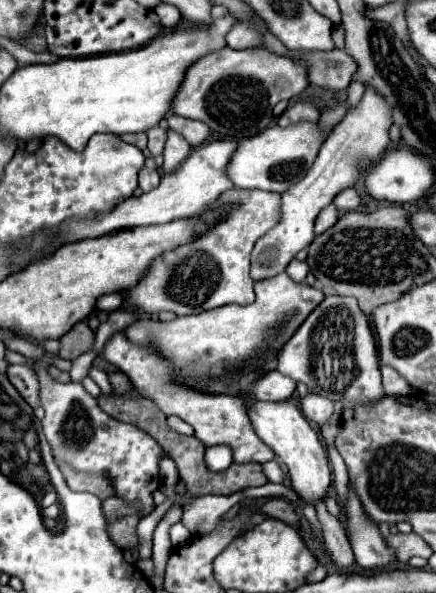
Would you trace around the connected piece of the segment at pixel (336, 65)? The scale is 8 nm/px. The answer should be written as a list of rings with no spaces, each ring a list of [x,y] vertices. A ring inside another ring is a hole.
[[[342,25],[334,28],[332,33],[334,41],[334,50],[330,52],[316,52],[316,50],[290,50],[284,48],[284,44],[280,44],[268,30],[264,30],[264,44],[270,52],[278,52],[282,56],[292,58],[294,62],[302,62],[302,66],[306,66],[308,70],[308,80],[314,86],[322,86],[322,88],[330,88],[330,90],[344,90],[348,88],[354,72],[358,70],[356,60],[346,54],[344,50],[344,29]]]

